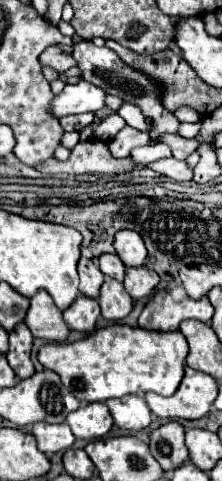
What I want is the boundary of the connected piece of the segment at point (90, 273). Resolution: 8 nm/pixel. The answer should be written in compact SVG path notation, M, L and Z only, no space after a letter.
M81 258L77 264L79 270L79 278L81 278L81 294L89 296L89 298L97 298L99 296L99 288L103 284L103 272L99 270L95 260L89 258Z

